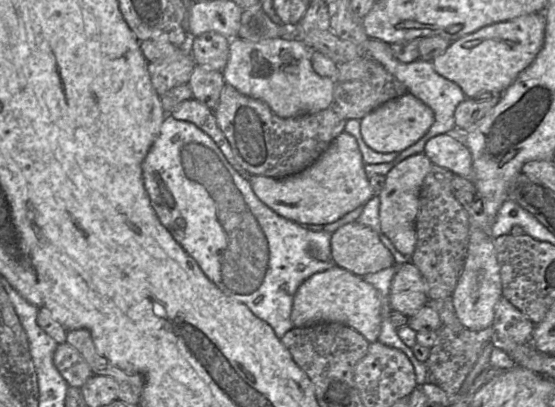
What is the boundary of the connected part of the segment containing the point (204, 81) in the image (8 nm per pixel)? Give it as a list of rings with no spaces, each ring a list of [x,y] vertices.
[[[196,64],[188,85],[192,90],[193,98],[214,111],[226,83],[221,72]]]

